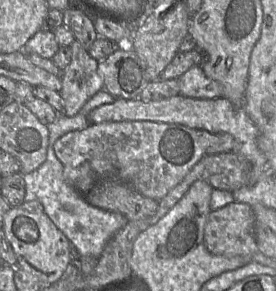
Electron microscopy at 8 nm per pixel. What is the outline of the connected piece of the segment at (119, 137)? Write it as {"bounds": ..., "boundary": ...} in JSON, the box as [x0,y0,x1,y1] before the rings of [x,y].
{"bounds":[54,121,235,201],"boundary":[[[121,121],[92,124],[82,130],[70,131],[54,143],[57,158],[63,164],[64,179],[81,195],[100,180],[118,180],[130,185],[141,195],[160,201],[204,156],[233,151],[235,140],[228,133],[211,133],[185,125],[152,121]]]}

